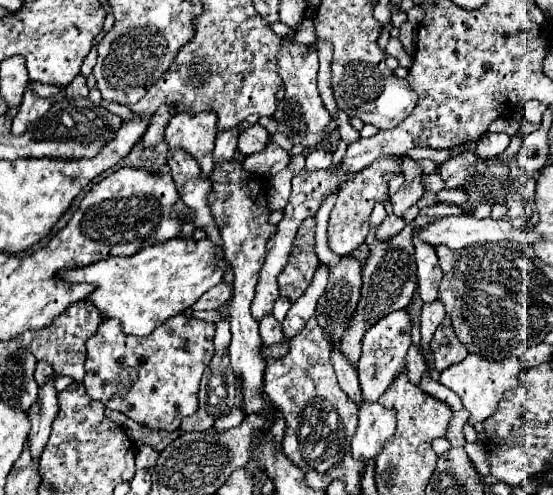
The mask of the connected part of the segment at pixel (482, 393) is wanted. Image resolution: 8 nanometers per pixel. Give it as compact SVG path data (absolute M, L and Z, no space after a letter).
M469 354L463 362L457 362L453 366L449 366L443 374L441 374L441 384L451 388L461 400L463 406L467 408L467 412L471 414L469 422L477 424L477 422L485 422L489 416L495 414L497 404L503 400L503 394L511 388L517 386L517 374L521 372L521 358L509 358L509 360L485 360L483 356L477 354Z

